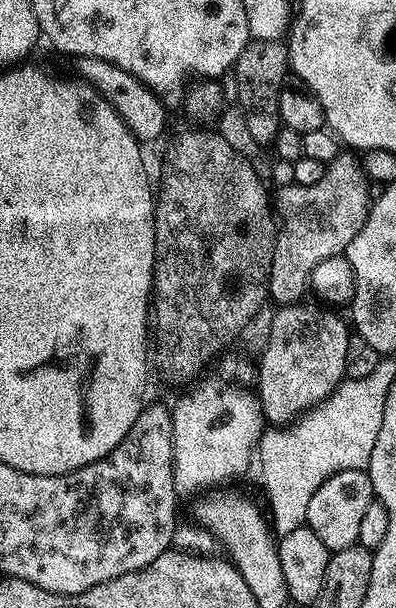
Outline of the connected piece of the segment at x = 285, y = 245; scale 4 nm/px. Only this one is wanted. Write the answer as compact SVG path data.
M350 154L347 159L342 159L342 167L334 167L334 175L324 173L320 181L316 181L318 187L308 185L307 187L279 187L272 206L276 212L278 222L278 237L274 240L274 256L272 257L272 269L270 270L270 293L269 298L274 299L278 305L289 305L297 303L303 298L311 286L311 275L321 262L328 261L341 256L352 245L352 237L360 233L360 229L366 220L366 214L370 211L372 202L371 192L362 195L362 185L367 179L358 179L362 172L362 165L358 159L350 163L354 158Z

